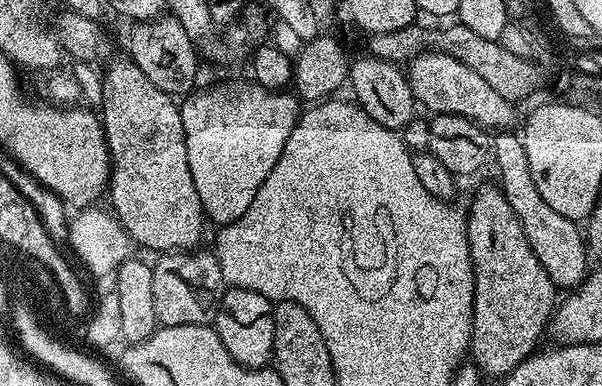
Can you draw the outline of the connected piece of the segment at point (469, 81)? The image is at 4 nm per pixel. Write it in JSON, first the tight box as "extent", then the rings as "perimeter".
{"extent":[406,51,517,131],"perimeter":[[[429,51],[417,55],[413,61],[407,62],[406,72],[412,93],[417,102],[429,109],[429,114],[453,113],[469,117],[483,129],[489,131],[508,131],[513,128],[516,121],[517,106],[513,102],[502,99],[486,79],[481,79],[466,63],[458,63],[445,53]]]}

